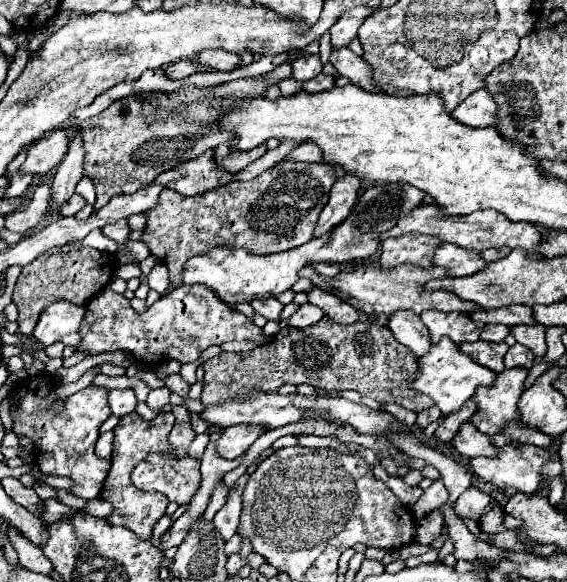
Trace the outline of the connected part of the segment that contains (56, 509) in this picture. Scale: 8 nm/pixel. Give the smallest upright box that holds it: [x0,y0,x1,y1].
[39,499,75,523]

